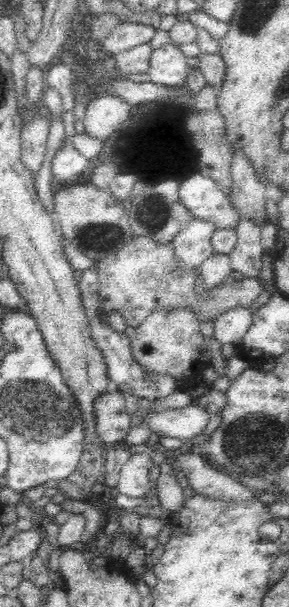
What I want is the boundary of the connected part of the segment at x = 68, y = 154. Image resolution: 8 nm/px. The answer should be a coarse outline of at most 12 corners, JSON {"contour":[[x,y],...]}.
{"contour":[[68,135],[53,158],[56,181],[71,182],[89,160]]}

